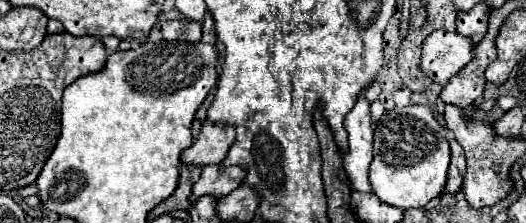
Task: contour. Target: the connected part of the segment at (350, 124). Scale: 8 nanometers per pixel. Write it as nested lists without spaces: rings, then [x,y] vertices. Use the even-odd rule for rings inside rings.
[[[359,96],[355,108],[345,116],[343,124],[349,136],[349,152],[343,156],[345,172],[351,180],[353,190],[371,192],[367,170],[373,160],[373,124],[369,116],[369,102],[365,96]]]

